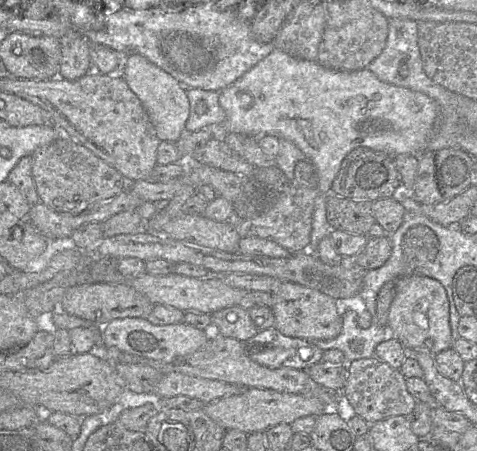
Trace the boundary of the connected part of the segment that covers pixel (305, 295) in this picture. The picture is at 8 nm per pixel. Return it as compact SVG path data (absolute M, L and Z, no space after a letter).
M280 281L278 289L271 294L274 328L281 334L299 339L331 340L341 333L342 315L338 311L336 300L330 296L289 281Z

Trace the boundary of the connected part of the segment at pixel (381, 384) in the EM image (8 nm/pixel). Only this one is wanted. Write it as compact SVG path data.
M374 356L347 363L347 380L341 395L344 406L370 425L393 416L410 417L417 402L408 392L406 378L400 370Z

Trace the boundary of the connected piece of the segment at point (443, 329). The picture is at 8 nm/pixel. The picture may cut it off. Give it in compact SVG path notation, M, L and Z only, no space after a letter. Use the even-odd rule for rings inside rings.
M411 275L399 278L389 309L388 327L390 336L400 341L406 349L422 349L435 356L451 348L453 339L450 326L449 300L444 286L438 280L427 276Z

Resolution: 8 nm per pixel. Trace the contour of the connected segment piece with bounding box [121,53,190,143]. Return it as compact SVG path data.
M139 53L125 55L121 76L141 101L160 141L176 143L186 130L190 115L187 89L173 76Z

